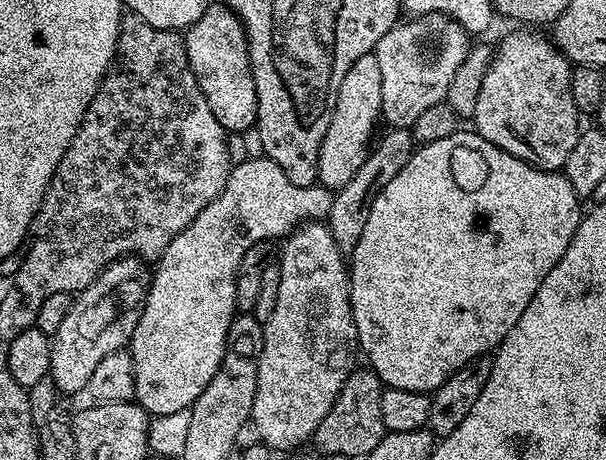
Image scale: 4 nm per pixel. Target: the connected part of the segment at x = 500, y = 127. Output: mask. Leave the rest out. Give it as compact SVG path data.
M517 28L514 34L509 34L501 42L501 47L496 47L492 62L489 63L489 71L487 76L483 76L483 88L479 88L479 100L475 100L475 112L471 119L472 125L475 127L476 133L486 138L491 144L495 144L499 148L503 148L503 152L507 152L511 156L515 156L524 162L532 162L533 165L539 167L540 170L560 171L565 165L567 156L571 152L571 148L575 148L577 143L577 135L579 133L579 115L575 108L575 100L571 100L571 63L556 45L548 37L545 38L544 33L538 32L533 28Z

